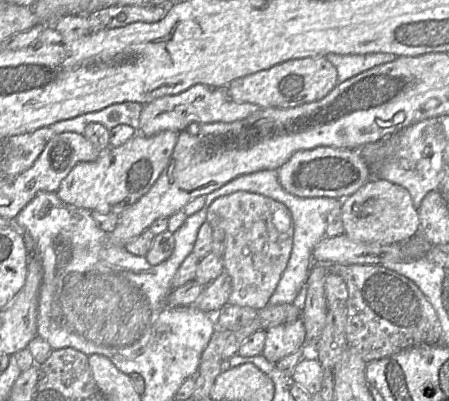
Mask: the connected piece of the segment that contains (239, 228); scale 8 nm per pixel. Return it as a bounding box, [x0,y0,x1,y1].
[206,191,294,311]

